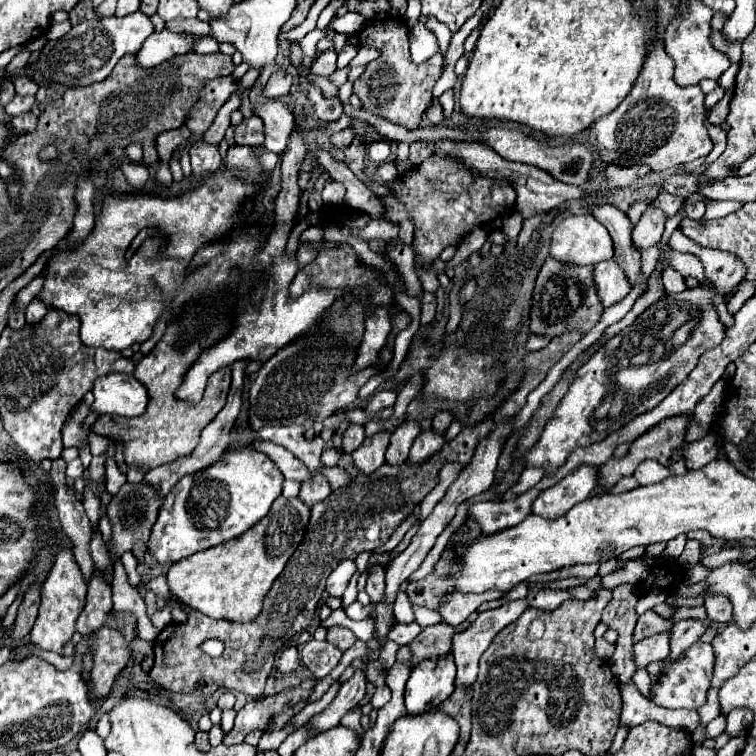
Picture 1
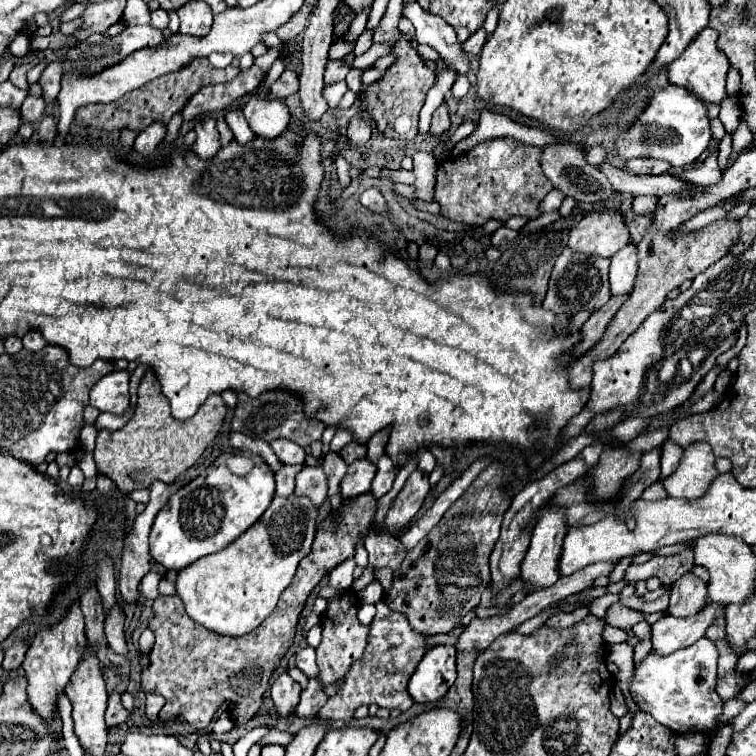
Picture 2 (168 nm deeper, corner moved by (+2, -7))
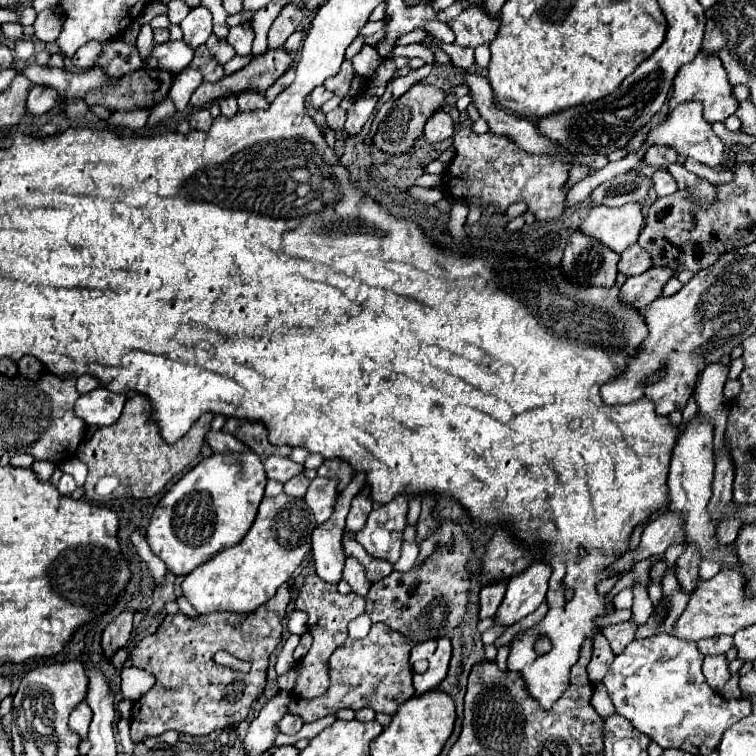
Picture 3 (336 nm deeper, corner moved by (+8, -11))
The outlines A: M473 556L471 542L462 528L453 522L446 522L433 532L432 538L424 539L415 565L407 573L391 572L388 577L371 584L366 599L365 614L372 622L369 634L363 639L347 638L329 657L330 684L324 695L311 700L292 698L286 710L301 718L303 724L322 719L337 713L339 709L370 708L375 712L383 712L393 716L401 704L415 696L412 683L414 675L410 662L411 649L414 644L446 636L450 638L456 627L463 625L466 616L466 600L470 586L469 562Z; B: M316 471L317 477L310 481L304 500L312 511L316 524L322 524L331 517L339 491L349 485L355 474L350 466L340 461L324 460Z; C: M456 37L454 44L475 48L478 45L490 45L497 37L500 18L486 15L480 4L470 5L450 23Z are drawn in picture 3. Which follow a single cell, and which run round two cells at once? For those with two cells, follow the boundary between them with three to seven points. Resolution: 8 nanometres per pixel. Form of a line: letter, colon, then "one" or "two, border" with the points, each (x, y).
A: two, border (372, 624), (374, 622), (383, 622), (390, 628), (397, 630), (412, 645)
B: two, border (317, 476), (331, 478), (337, 484), (336, 489), (338, 491)
C: one

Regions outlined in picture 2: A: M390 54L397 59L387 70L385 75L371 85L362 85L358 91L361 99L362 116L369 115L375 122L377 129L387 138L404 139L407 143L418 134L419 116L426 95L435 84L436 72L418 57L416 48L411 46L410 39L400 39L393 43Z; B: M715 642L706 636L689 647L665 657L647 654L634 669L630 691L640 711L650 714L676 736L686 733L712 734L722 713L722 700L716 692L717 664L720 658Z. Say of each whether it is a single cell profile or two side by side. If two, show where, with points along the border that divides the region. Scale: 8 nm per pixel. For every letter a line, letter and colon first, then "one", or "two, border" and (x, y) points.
A: one
B: one

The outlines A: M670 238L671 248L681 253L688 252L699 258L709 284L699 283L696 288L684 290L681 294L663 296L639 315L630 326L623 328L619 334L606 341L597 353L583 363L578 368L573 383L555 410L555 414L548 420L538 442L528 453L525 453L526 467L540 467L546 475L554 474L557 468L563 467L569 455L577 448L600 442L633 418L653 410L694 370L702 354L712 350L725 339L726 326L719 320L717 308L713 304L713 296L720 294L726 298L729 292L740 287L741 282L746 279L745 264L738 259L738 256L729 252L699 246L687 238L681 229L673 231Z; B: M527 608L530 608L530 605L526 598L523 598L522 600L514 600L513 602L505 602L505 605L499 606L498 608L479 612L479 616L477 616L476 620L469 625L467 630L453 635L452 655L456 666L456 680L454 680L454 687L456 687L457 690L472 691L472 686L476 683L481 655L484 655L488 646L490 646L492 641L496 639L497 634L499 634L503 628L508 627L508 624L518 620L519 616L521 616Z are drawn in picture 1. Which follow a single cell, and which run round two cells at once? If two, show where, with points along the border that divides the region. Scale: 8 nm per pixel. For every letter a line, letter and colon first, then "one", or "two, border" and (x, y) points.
A: one
B: one

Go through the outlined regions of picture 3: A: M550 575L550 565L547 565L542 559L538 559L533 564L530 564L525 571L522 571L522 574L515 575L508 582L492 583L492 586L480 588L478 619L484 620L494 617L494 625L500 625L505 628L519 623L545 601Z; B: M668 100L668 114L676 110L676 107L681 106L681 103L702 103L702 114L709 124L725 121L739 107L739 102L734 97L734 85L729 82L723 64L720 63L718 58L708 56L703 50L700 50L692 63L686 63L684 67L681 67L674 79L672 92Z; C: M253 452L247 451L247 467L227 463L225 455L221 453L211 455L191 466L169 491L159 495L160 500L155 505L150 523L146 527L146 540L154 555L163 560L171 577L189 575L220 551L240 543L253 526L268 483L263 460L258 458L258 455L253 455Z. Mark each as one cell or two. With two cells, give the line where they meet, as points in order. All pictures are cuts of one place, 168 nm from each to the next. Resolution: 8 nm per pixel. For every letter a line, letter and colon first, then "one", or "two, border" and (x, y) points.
A: two, border (507, 582), (504, 596), (494, 616)
B: one
C: one

